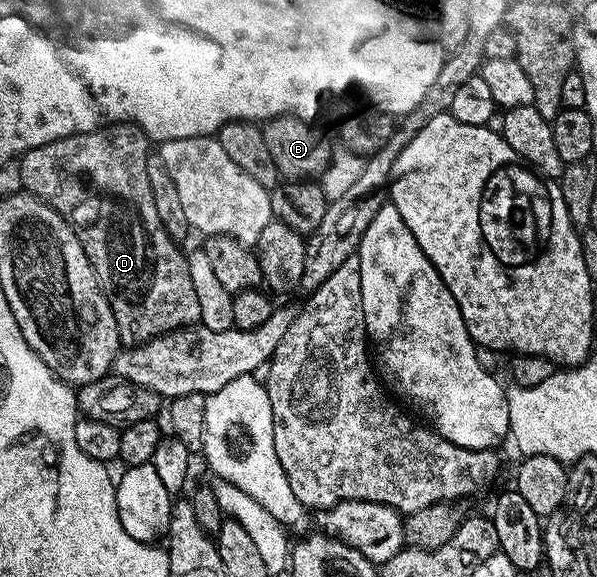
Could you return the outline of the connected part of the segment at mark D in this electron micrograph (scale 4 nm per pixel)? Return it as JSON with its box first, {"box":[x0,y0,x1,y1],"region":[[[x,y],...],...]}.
{"box":[20,122,200,340],"region":[[[116,122],[113,126],[101,126],[99,130],[73,134],[29,150],[20,159],[22,190],[47,202],[69,222],[96,272],[119,331],[123,335],[135,334],[138,340],[151,340],[167,332],[193,327],[200,316],[200,304],[196,301],[186,263],[187,255],[182,254],[178,247],[181,245],[168,236],[156,213],[156,200],[152,200],[152,184],[148,180],[151,153],[151,139],[141,128],[128,122]]]}

